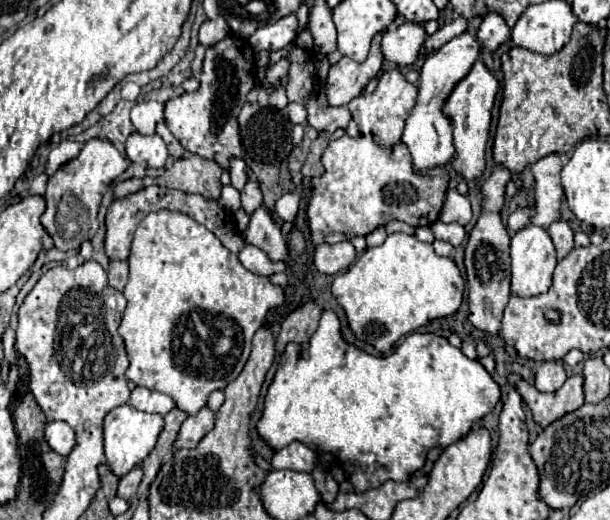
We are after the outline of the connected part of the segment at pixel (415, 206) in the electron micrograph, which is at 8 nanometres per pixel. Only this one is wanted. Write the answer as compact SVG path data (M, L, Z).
M342 135L328 143L322 163L324 173L312 177L312 197L308 203L308 227L314 245L324 243L328 233L344 233L348 239L356 235L366 237L378 225L386 225L394 219L412 227L430 227L438 221L448 191L450 171L432 167L424 175L416 173L404 143L382 147L372 135Z

